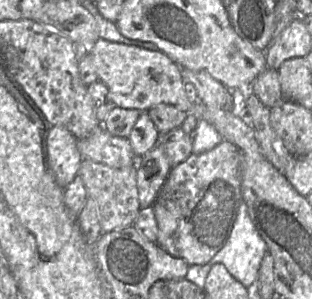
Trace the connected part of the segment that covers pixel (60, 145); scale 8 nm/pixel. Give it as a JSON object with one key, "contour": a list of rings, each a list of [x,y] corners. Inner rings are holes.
{"contour":[[[52,126],[46,139],[46,157],[56,183],[65,188],[78,175],[82,156],[76,137],[63,126]]]}

